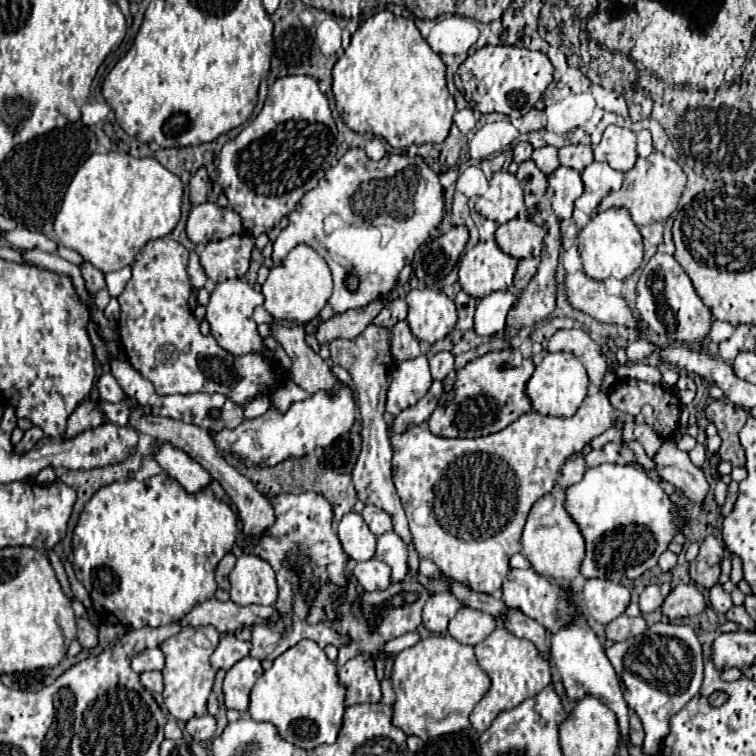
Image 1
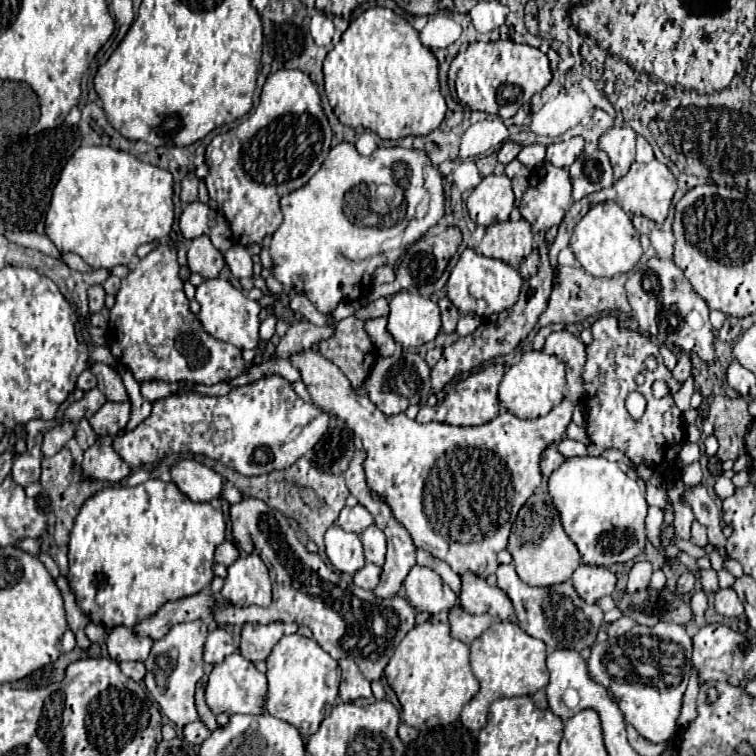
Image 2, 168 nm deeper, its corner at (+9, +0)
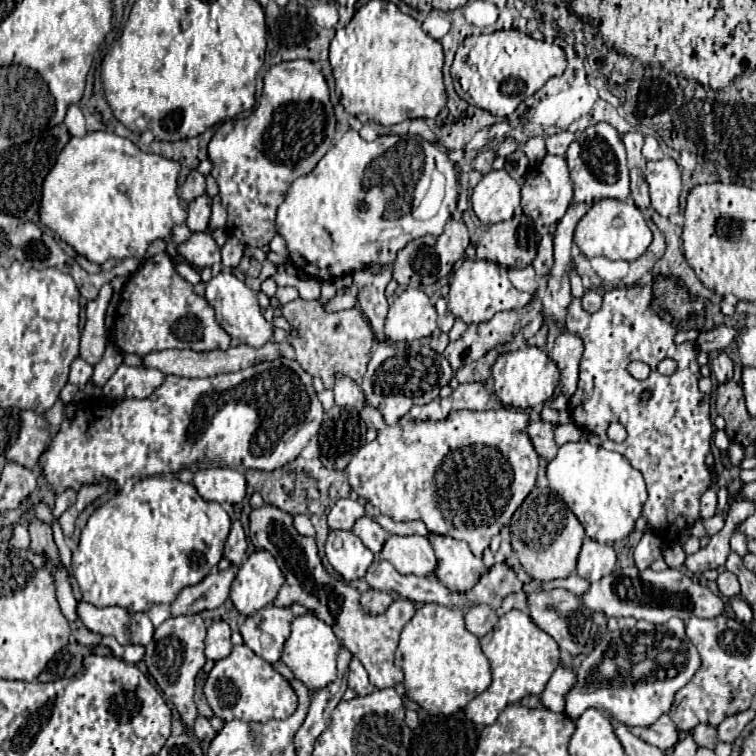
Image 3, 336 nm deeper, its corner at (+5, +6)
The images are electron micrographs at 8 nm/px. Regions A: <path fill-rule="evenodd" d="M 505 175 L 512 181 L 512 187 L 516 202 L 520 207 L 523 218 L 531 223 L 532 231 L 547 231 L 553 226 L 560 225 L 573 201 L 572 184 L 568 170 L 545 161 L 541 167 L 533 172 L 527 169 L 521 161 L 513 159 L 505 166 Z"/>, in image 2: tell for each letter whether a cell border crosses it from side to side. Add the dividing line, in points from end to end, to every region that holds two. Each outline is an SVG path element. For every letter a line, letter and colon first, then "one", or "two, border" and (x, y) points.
A: two, border (530, 172), (527, 187), (518, 204)

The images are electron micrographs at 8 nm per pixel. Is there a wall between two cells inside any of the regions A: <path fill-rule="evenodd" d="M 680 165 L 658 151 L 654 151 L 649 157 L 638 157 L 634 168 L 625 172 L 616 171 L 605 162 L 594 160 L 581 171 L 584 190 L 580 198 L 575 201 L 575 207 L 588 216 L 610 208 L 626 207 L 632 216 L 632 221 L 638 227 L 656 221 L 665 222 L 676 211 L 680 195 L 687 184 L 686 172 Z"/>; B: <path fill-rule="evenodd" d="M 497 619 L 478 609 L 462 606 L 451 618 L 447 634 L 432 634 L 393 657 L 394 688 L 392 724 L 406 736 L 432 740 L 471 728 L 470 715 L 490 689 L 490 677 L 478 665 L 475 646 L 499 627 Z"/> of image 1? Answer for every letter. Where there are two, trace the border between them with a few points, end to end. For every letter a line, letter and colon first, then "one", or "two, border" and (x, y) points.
A: two, border (624, 172), (621, 186), (617, 190), (611, 190), (593, 209), (593, 214)
B: two, border (447, 634), (449, 633), (462, 643), (474, 646)

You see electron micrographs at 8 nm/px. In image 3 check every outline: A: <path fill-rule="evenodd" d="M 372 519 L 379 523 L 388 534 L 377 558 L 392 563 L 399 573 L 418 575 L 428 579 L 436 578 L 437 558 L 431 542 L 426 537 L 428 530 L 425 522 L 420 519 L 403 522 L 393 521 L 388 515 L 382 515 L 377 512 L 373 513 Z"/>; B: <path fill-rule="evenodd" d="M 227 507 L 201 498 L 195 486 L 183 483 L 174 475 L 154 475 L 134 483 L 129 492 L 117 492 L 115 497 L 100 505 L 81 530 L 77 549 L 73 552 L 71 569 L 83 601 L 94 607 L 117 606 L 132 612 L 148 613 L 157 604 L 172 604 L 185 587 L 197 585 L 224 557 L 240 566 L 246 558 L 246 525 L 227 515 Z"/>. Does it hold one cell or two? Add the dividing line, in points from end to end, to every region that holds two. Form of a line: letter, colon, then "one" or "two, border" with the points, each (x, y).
A: two, border (388, 534), (420, 534), (425, 536)
B: two, border (231, 518), (229, 532), (223, 545), (223, 556)

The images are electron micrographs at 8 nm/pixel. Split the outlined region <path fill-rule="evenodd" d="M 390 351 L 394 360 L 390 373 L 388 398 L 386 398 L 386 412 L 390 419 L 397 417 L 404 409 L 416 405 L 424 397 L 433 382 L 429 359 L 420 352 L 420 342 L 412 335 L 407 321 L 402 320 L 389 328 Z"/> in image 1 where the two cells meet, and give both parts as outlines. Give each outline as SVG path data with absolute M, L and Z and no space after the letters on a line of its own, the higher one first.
M405 320L389 328L389 343L394 362L414 359L421 354L420 342L412 335Z
M426 355L393 364L390 373L386 412L390 419L416 405L432 385L429 359Z

